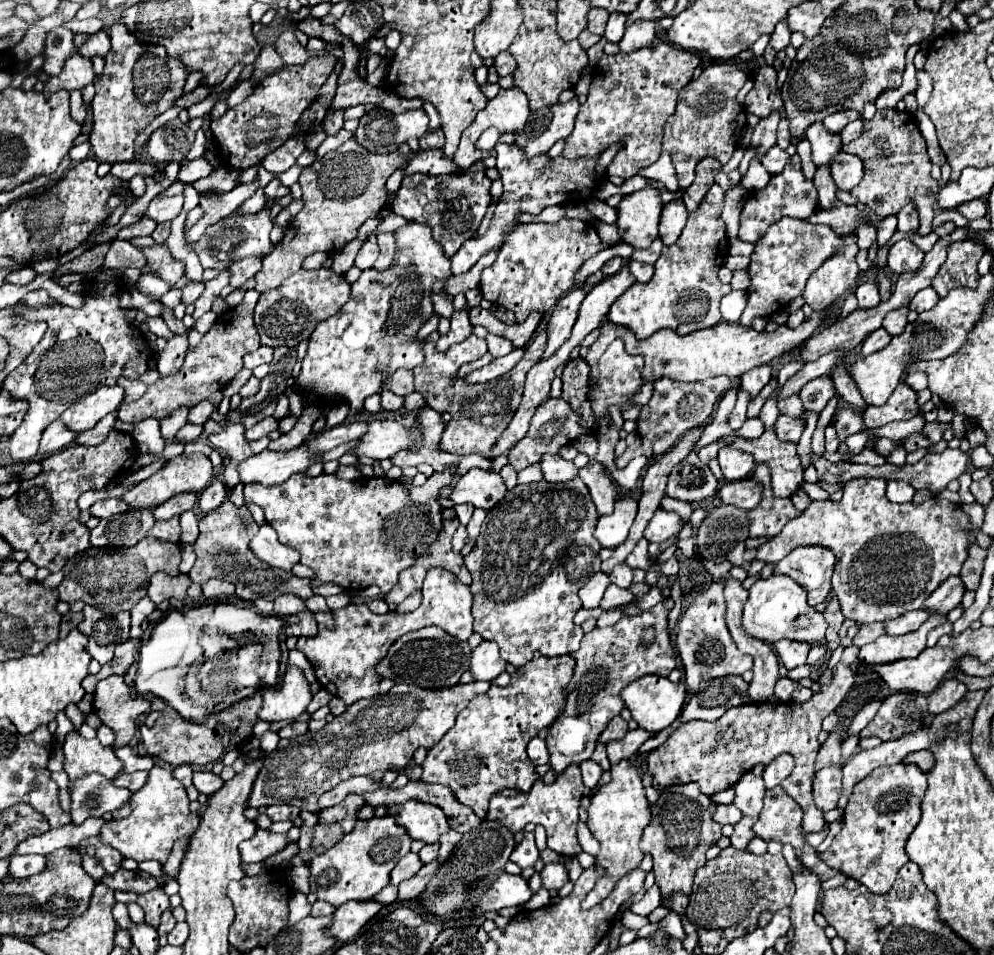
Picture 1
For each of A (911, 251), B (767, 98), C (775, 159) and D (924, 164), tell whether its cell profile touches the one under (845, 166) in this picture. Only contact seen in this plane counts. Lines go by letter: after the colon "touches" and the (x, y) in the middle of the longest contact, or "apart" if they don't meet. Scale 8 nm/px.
A: apart
B: apart
C: apart
D: touches (862, 165)

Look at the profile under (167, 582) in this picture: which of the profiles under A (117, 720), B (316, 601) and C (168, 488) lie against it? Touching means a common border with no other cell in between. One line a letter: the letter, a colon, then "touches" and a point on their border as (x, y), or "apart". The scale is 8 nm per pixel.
A: apart
B: apart
C: apart

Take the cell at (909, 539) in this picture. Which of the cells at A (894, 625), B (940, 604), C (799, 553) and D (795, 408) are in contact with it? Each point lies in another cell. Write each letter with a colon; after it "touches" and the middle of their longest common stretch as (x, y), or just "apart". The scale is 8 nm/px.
A: touches (904, 614)
B: touches (939, 585)
C: touches (819, 545)
D: apart

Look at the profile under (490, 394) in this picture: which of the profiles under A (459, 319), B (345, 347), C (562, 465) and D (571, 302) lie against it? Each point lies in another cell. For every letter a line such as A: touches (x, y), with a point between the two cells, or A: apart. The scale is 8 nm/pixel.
A: touches (451, 346)
B: touches (423, 357)
C: apart
D: touches (546, 342)

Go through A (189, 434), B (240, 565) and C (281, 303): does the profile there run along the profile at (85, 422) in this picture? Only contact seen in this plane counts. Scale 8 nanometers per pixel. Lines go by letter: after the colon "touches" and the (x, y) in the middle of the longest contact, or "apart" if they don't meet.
A: apart
B: apart
C: apart

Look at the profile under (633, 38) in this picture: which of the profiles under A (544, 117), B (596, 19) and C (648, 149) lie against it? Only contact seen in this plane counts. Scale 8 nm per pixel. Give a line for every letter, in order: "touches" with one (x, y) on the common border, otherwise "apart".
A: apart
B: apart
C: touches (639, 49)

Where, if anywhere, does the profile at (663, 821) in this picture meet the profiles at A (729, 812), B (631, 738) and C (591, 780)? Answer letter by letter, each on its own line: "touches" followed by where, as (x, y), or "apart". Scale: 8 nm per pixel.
A: touches (713, 817)
B: apart
C: apart

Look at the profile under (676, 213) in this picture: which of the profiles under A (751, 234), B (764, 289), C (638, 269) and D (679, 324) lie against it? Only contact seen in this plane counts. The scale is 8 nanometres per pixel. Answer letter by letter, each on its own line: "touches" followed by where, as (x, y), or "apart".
A: apart
B: apart
C: apart
D: touches (679, 234)

